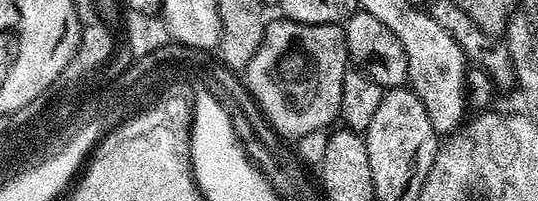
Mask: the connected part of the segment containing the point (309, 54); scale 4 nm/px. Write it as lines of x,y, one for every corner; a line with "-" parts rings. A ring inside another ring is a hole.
286,18
278,19
268,23
261,46
257,46
257,54
253,54
245,69
245,88
250,99
263,112
270,131
279,138
288,136
291,142
296,142
305,134
326,129
327,123
336,119
341,106
341,82
349,70
347,33
338,24
306,24

